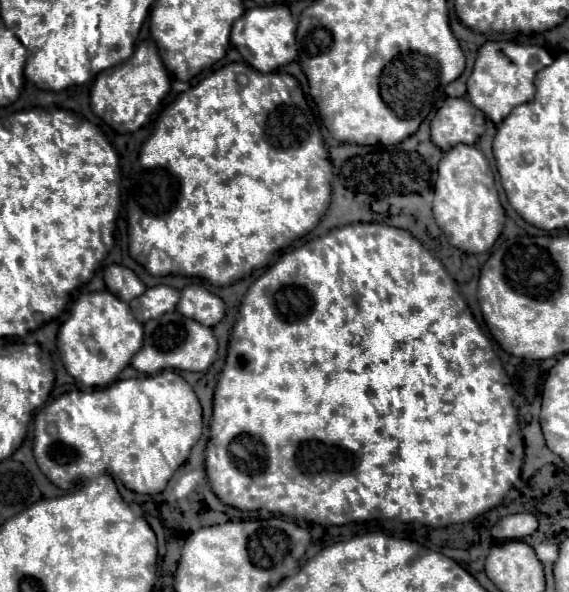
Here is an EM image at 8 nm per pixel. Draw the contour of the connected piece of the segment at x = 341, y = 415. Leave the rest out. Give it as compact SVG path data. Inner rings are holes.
M376 222L348 224L283 254L248 288L240 306L240 320L231 337L214 392L210 440L206 446L206 474L212 492L228 506L246 511L266 509L273 515L304 519L326 527L387 519L387 530L393 533L404 533L404 522L420 522L416 530L444 530L498 506L520 478L524 440L518 426L518 410L513 404L511 379L502 368L490 340L475 322L452 276L442 262L406 230ZM434 416L450 418L452 422L434 420Z

